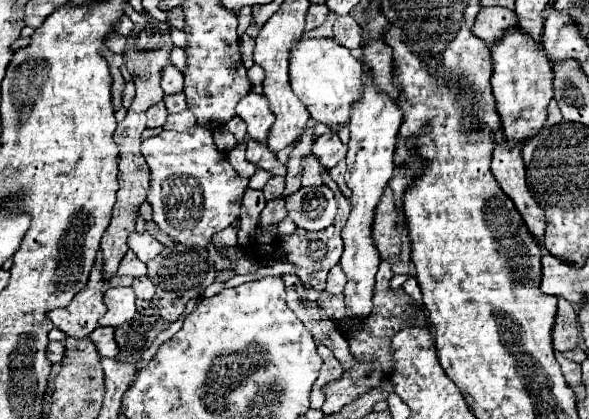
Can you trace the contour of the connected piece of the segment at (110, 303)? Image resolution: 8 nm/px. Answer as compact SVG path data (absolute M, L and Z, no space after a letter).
M110 287L104 293L104 303L106 303L108 311L102 315L98 325L118 327L118 325L126 323L136 313L134 301L136 301L136 295L134 295L132 287Z

